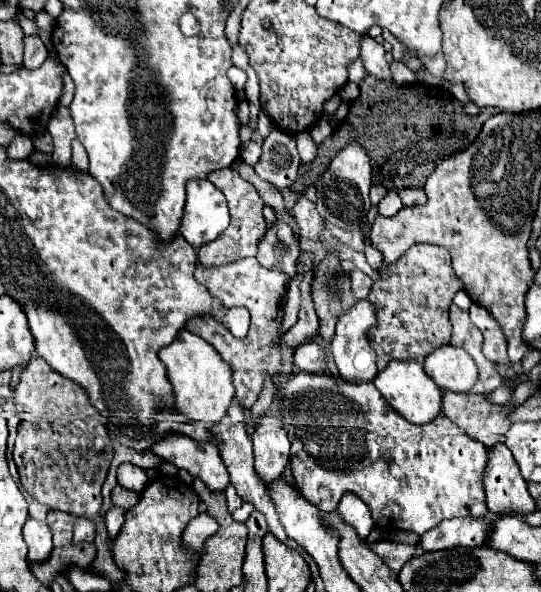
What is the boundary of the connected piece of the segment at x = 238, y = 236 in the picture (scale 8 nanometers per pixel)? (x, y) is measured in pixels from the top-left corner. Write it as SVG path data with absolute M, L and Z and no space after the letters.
M233 168L211 172L207 178L209 178L209 182L213 182L225 194L227 204L229 204L229 212L231 212L231 224L229 224L229 228L217 240L207 242L207 244L203 244L199 248L199 262L203 266L225 266L225 264L237 262L241 258L255 256L255 252L257 252L257 240L267 230L267 222L265 222L263 212L261 212L263 200L259 196L259 192L255 190L253 184L249 184L247 180L243 180L239 176L239 172L233 170Z

